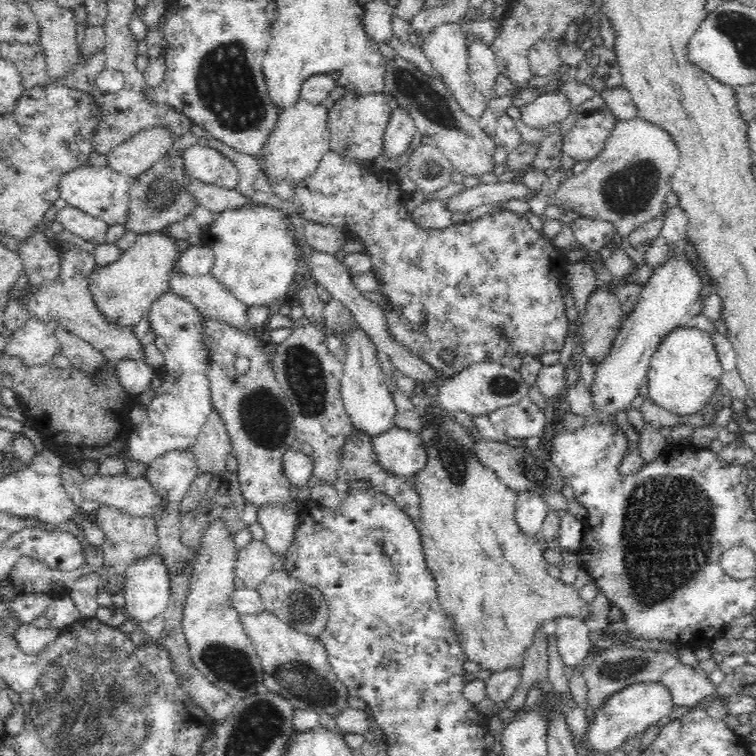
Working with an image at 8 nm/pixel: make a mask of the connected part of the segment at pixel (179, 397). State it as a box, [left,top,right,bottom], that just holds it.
[128,290,215,463]

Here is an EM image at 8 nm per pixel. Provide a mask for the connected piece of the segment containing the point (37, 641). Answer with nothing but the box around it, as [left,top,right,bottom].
[15,623,65,654]

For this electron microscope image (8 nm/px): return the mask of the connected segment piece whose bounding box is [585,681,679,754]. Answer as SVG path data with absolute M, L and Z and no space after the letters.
M661 681L646 682L631 685L624 691L620 691L605 705L602 711L596 711L594 723L585 725L585 748L598 750L609 754L618 750L620 746L634 737L656 725L662 718L679 713L676 708L674 696L670 688Z

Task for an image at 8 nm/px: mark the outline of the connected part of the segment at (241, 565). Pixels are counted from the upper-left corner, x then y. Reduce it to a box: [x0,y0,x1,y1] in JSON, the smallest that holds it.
[236,540,277,589]

